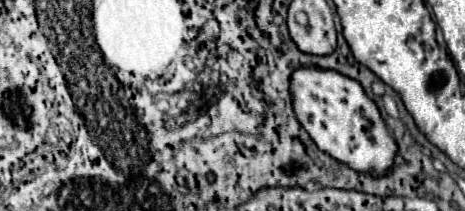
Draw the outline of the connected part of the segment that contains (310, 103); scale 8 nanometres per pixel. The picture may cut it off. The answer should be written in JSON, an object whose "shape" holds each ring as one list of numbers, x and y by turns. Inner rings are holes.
{"shape":[[302,68,292,74,290,90,298,122,322,152,372,178,392,172,398,158,398,144,382,120,378,106,364,94,356,80,334,70]]}

